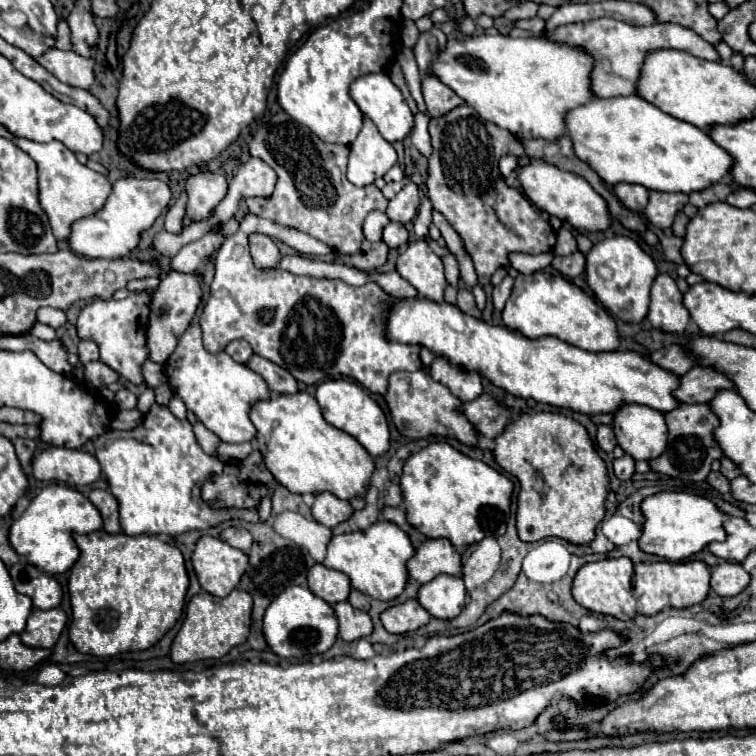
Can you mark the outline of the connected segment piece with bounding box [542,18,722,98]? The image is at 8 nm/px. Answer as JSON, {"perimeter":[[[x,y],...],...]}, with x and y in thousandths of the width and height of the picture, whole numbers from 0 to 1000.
{"perimeter":[[[791,24],[791,26],[778,26],[772,32],[751,32],[746,37],[735,37],[735,42],[725,45],[720,42],[717,48],[735,53],[735,56],[751,56],[770,61],[775,69],[780,69],[788,79],[786,93],[783,93],[783,119],[791,130],[815,130],[815,127],[836,127],[844,119],[844,106],[849,98],[849,87],[854,74],[870,66],[899,66],[910,69],[915,74],[952,82],[952,71],[947,63],[929,53],[921,42],[913,37],[905,37],[899,32],[860,32],[860,34],[836,34],[812,24]]]}

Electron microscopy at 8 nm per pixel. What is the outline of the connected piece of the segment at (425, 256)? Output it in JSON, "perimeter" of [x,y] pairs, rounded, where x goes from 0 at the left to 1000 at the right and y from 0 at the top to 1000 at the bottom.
{"perimeter":[[[561,317],[542,320],[534,333],[529,333],[524,357],[532,368],[537,368],[563,397],[587,399],[587,349],[585,341],[577,339]]]}

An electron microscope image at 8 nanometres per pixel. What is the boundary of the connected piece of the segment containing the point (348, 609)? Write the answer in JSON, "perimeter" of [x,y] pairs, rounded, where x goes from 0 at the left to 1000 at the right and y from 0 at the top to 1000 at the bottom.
{"perimeter":[[[450,796],[442,802],[442,810],[450,823],[450,844],[468,849],[492,839],[492,820],[484,810],[471,807],[463,796]]]}

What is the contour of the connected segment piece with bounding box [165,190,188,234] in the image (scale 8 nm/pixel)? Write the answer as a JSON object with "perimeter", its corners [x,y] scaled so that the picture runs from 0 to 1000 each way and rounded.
{"perimeter":[[[245,251],[239,255],[239,270],[231,270],[222,275],[218,284],[218,303],[222,307],[237,310],[242,302],[242,290],[245,286],[245,274],[247,267],[247,257]]]}

